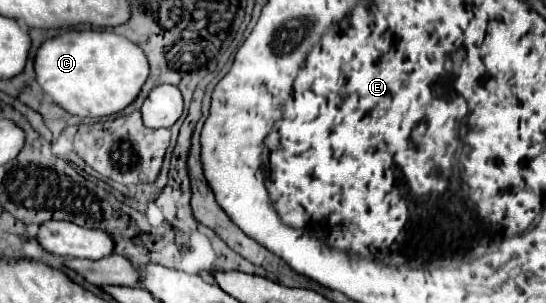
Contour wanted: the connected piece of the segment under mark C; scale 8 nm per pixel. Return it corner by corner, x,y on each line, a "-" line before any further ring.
70,30
46,40
36,54
36,82
58,106
80,118
114,116
126,110
148,80
144,52
124,36
100,30

